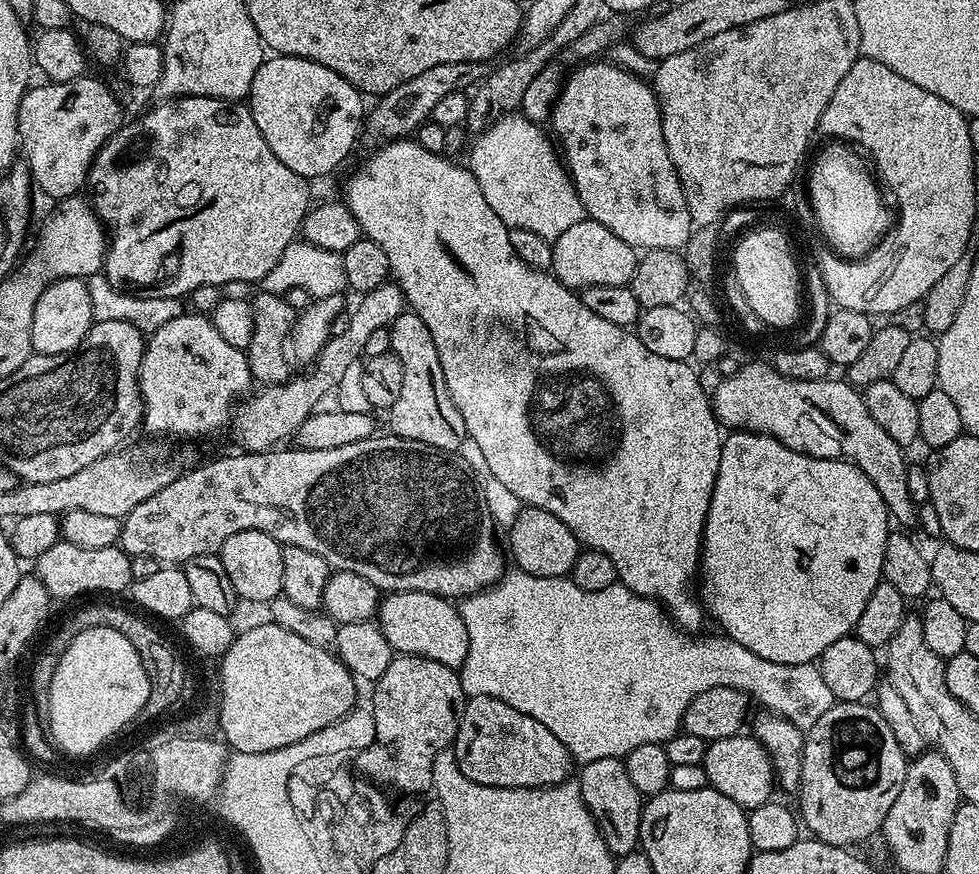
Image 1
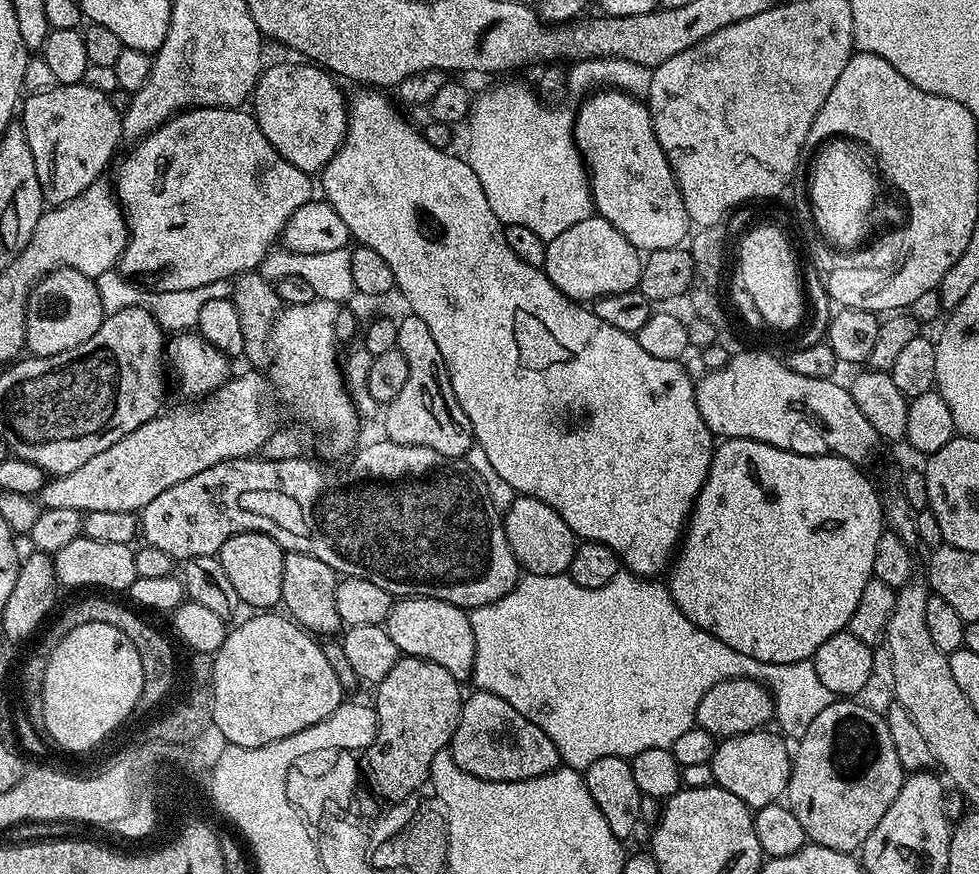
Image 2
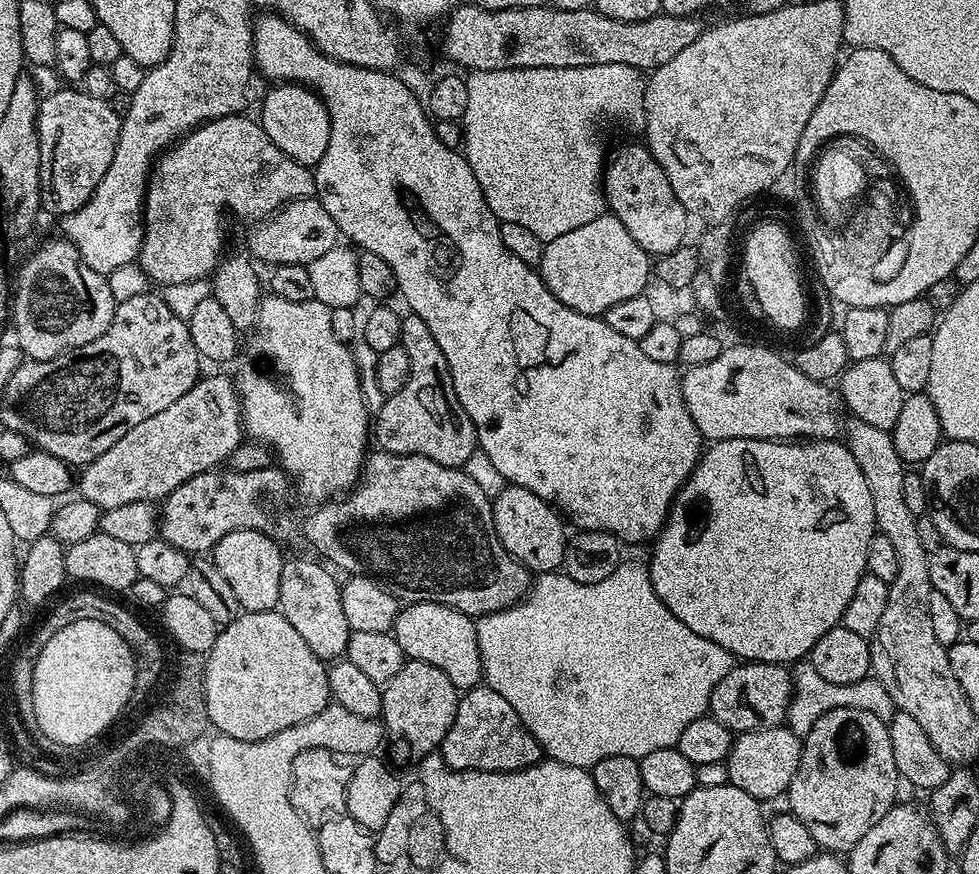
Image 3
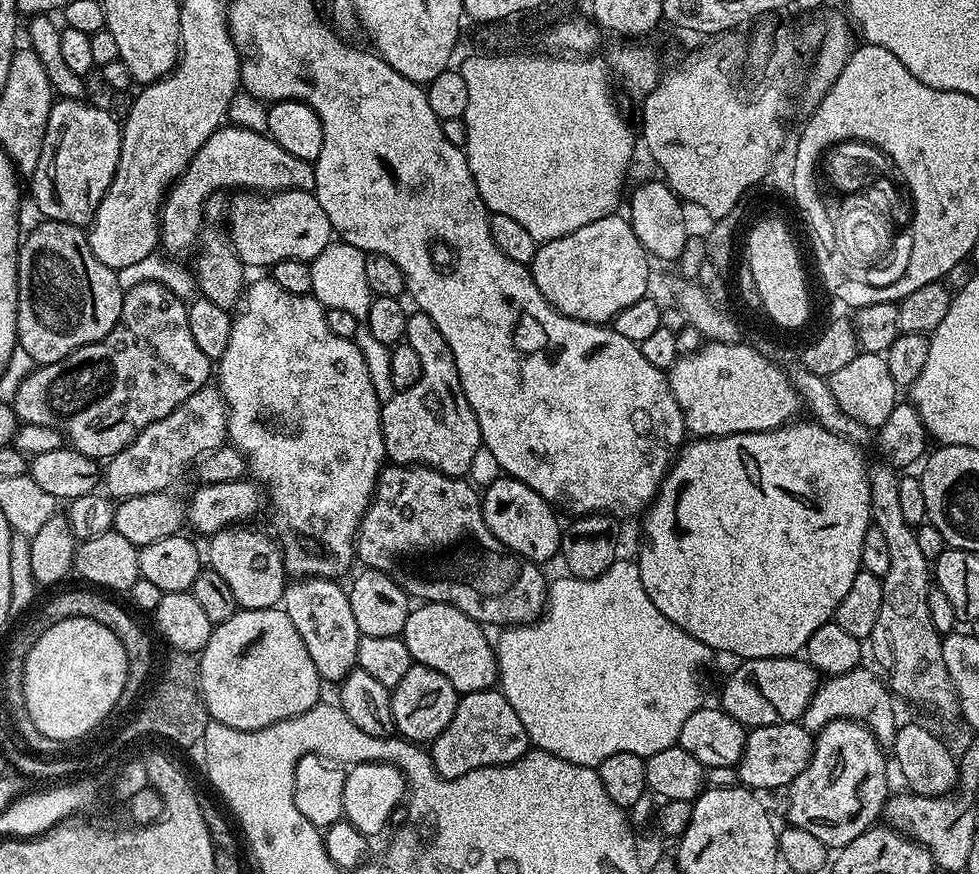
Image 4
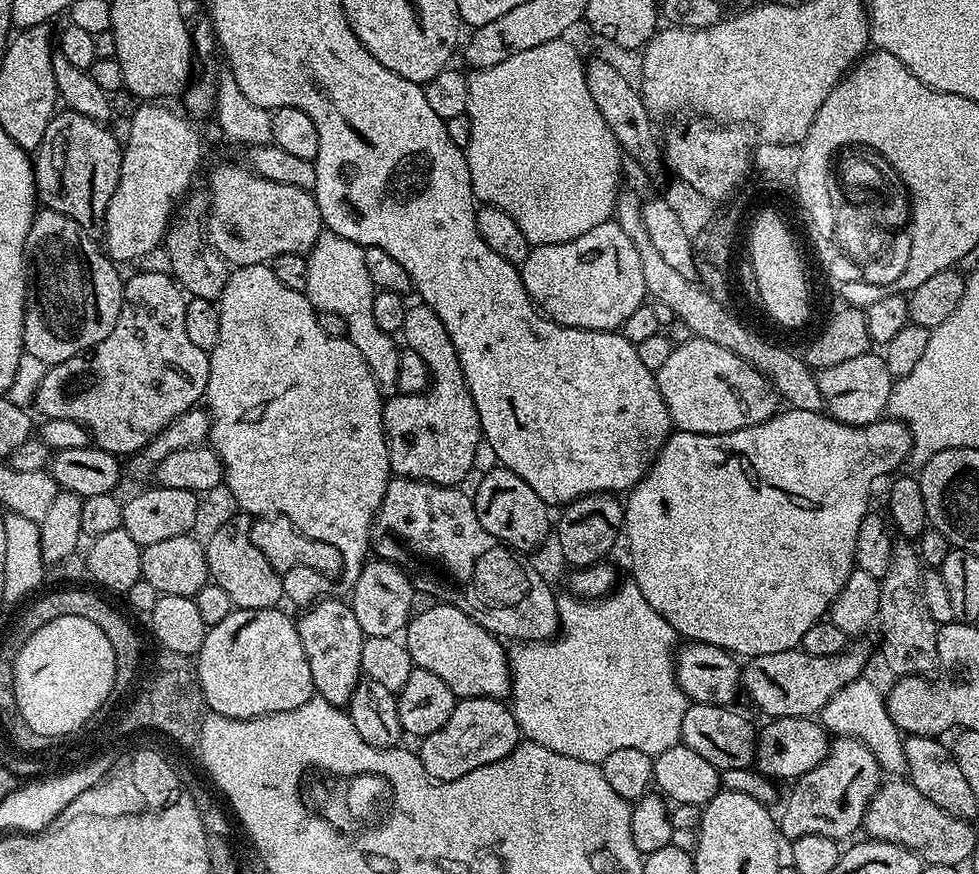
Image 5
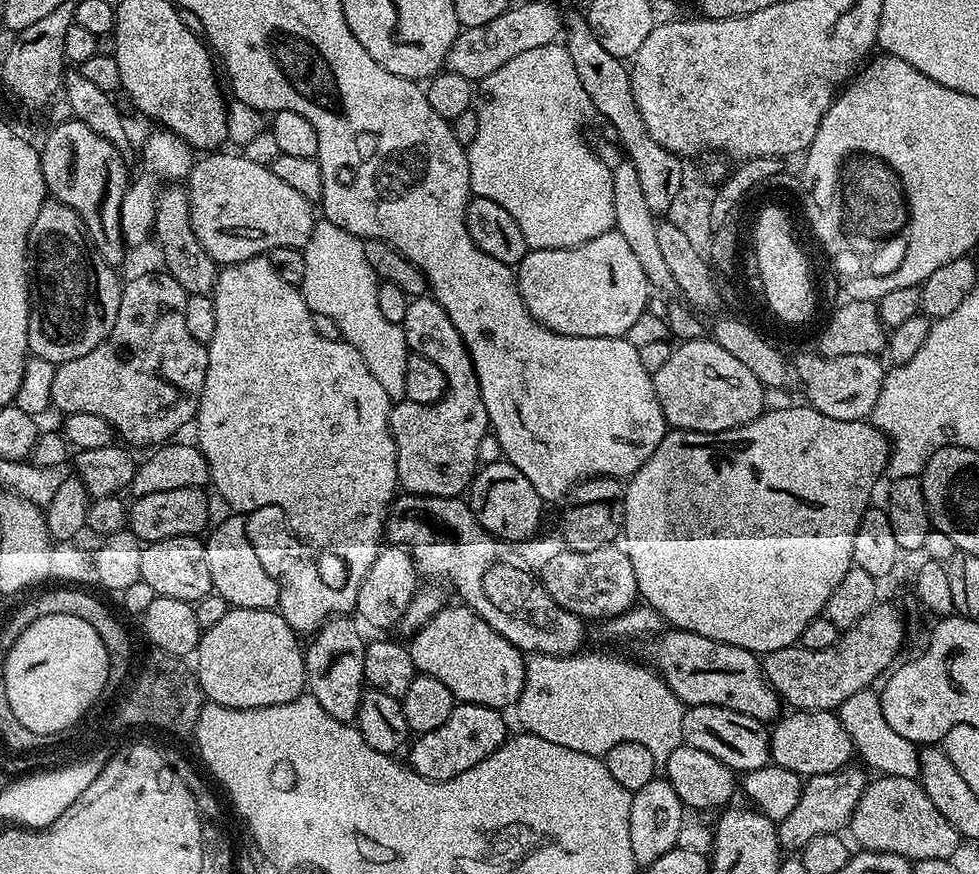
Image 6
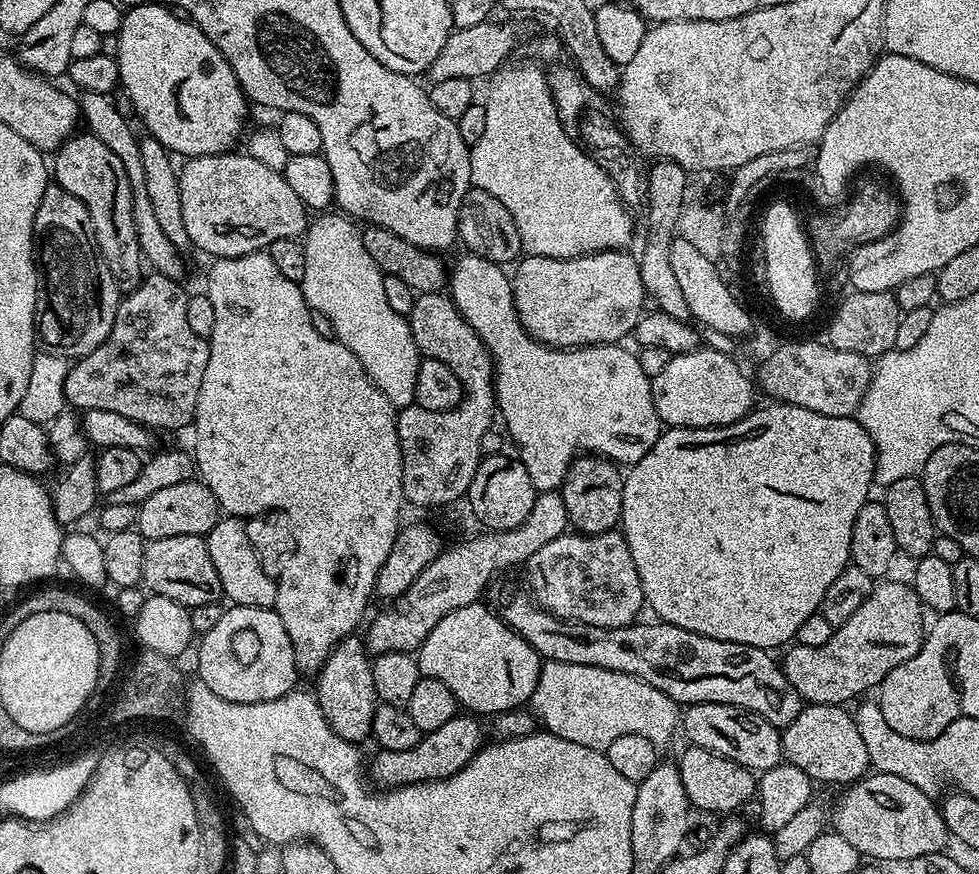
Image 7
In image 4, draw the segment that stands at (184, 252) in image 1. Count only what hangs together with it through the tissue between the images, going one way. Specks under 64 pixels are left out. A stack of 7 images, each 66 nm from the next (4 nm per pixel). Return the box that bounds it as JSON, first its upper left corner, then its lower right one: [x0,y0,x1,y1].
[159,126,316,258]

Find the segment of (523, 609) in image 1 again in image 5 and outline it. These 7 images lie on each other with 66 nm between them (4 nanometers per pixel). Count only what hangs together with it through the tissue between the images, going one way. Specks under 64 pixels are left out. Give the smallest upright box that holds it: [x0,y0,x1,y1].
[510,583,907,773]

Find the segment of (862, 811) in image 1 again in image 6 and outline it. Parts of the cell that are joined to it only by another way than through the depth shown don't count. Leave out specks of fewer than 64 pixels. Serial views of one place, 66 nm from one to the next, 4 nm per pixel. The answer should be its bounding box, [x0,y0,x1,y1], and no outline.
[778,766,870,854]

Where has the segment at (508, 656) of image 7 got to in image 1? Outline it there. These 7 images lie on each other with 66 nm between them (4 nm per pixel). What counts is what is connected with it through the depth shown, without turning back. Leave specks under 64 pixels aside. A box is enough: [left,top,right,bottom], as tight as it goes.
[378,592,470,670]

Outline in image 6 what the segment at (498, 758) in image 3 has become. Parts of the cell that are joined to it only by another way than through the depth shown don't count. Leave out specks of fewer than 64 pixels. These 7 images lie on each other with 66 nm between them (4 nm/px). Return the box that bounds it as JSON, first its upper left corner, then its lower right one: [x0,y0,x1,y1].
[406,703,510,780]

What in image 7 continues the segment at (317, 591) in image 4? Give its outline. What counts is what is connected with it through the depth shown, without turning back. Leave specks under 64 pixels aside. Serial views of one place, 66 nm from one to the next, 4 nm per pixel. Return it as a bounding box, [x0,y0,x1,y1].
[314,634,378,742]

